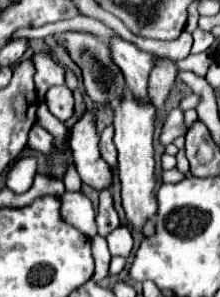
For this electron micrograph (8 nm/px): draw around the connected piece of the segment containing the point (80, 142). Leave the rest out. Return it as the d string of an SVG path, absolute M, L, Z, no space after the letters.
M84 114L72 128L70 150L74 156L74 166L84 184L94 190L106 190L112 184L112 168L102 160L98 150L98 132L94 126L94 116Z

